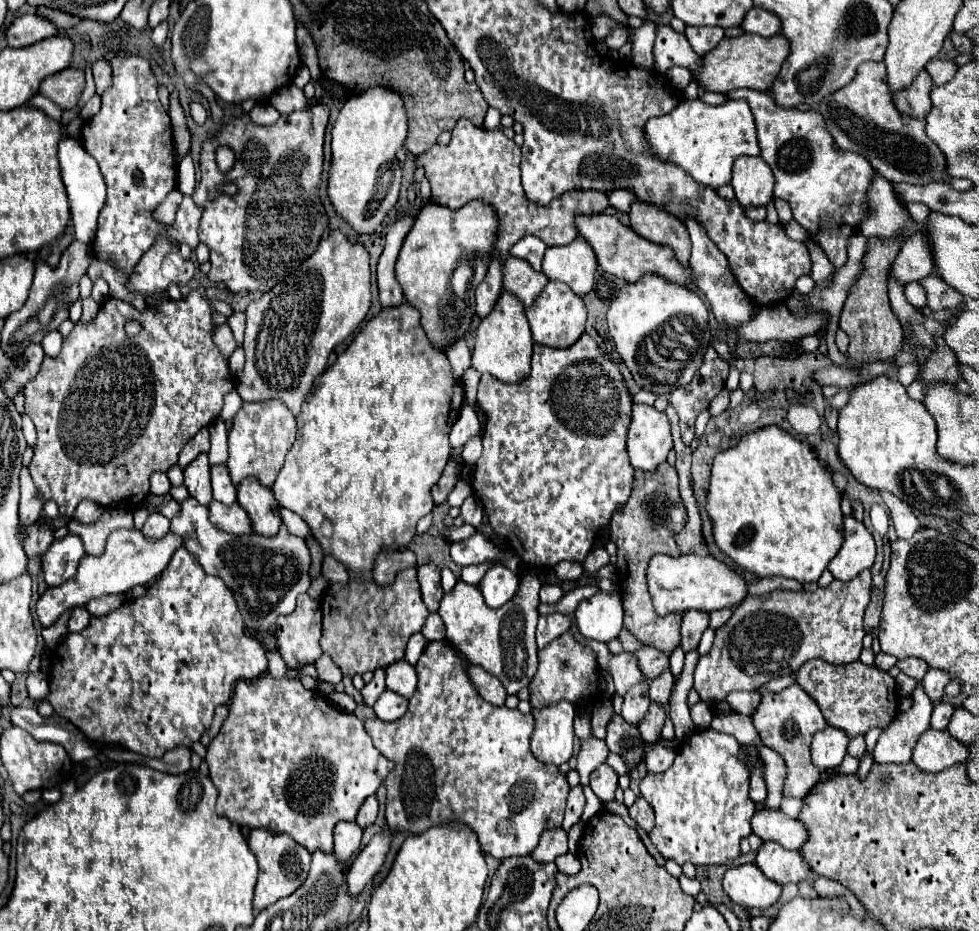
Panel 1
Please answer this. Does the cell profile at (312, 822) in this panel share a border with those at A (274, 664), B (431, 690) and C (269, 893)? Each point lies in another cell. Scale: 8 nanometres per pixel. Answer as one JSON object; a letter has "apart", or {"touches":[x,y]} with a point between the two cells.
{"A":{"touches":[274,677]},"B":{"touches":[379,751]},"C":{"touches":[287,835]}}

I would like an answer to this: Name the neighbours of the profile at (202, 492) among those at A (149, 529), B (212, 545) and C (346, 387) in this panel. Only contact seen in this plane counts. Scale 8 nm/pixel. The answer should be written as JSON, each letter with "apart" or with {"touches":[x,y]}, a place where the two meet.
{"A":"apart","B":{"touches":[198,501]},"C":"apart"}

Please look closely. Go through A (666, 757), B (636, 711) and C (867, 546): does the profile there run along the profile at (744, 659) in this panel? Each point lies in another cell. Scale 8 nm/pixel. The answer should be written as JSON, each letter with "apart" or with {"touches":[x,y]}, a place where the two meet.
{"A":"apart","B":"apart","C":{"touches":[853,578]}}

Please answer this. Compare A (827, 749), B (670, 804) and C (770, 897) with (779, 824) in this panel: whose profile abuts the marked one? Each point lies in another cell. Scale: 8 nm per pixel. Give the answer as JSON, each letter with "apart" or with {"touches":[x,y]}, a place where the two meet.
{"A":"apart","B":{"touches":[750,822]},"C":"apart"}

